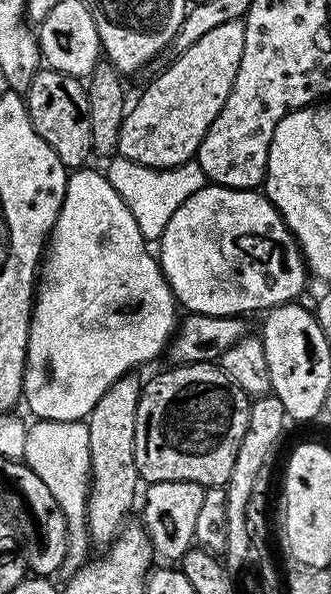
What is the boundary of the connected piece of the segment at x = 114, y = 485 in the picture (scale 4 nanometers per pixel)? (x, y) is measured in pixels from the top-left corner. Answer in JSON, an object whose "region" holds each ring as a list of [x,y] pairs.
{"region":[[[136,372],[124,373],[107,391],[103,391],[103,399],[95,403],[89,412],[87,424],[90,431],[90,467],[91,482],[89,486],[89,506],[87,507],[87,523],[89,524],[89,539],[94,546],[108,546],[109,542],[117,536],[119,530],[126,524],[125,516],[133,505],[133,500],[138,500],[139,478],[135,467],[135,415],[139,415],[139,399],[143,388],[142,378],[137,378]]]}

